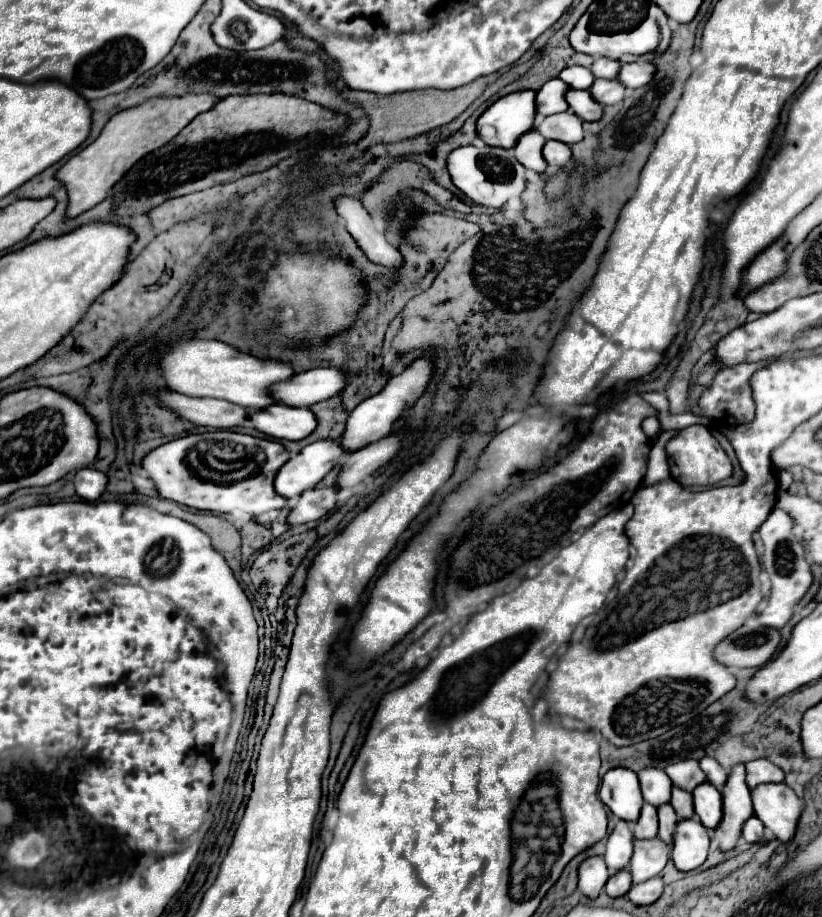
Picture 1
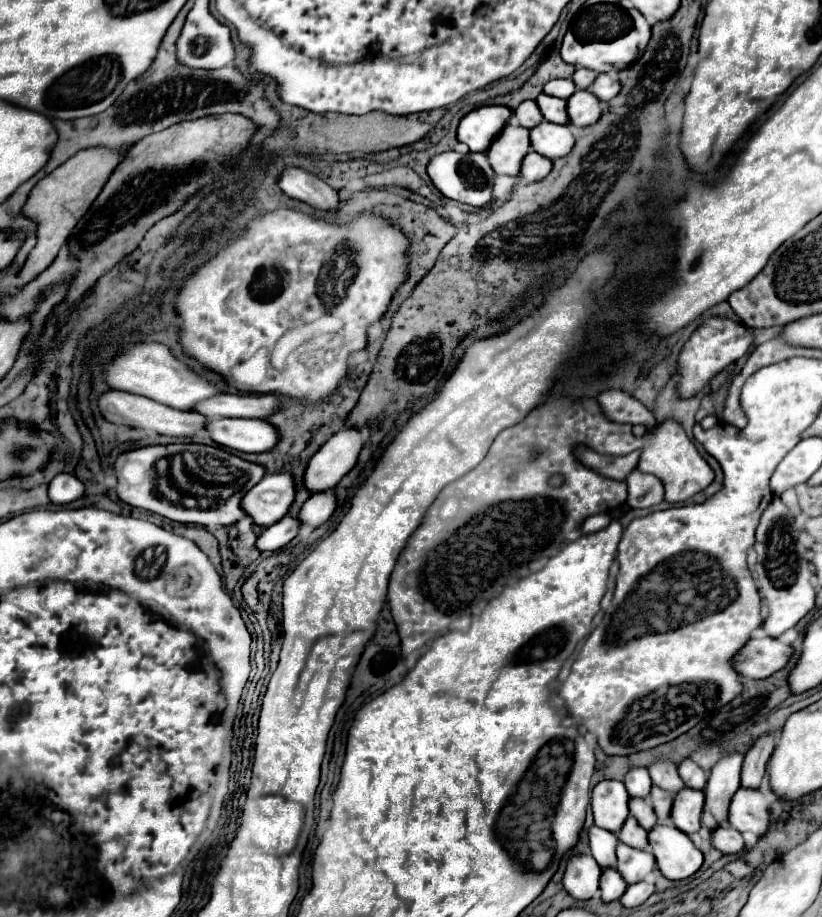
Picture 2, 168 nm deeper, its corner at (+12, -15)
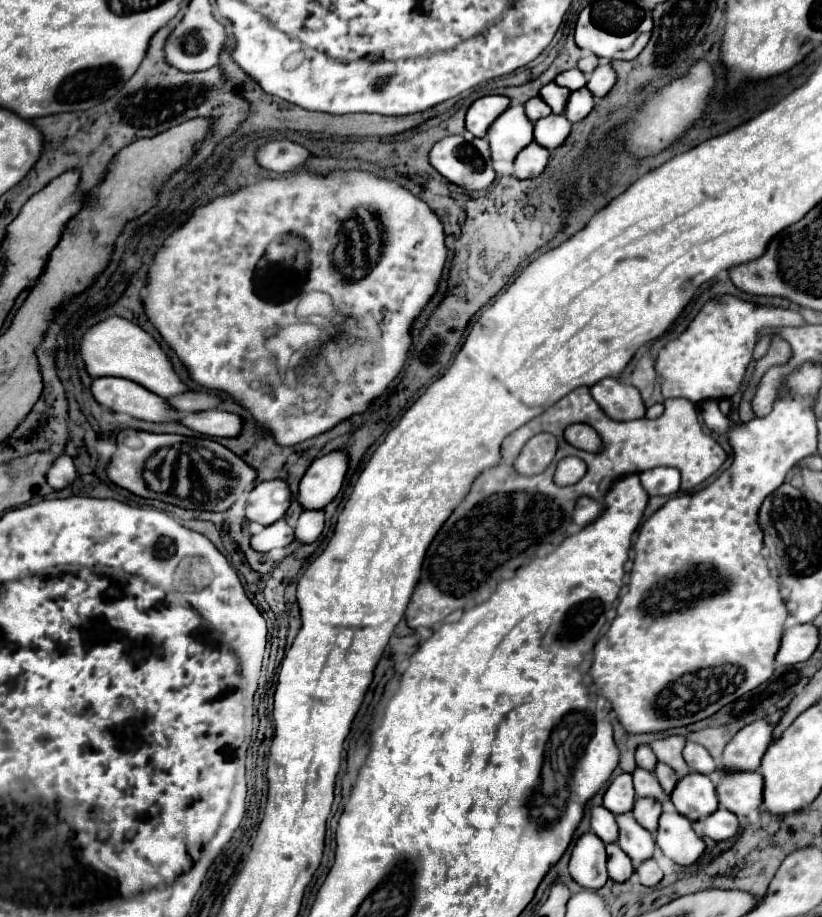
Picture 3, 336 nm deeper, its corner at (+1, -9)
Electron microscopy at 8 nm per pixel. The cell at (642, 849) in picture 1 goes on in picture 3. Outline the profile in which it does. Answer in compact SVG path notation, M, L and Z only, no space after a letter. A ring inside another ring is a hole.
M633 813L615 815L615 821L619 827L619 837L617 837L619 847L631 857L633 865L637 867L641 861L651 859L655 851L655 839L647 829L643 829L635 821Z

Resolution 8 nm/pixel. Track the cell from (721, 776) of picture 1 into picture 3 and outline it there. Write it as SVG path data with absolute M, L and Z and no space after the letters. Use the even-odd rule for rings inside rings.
M687 741L685 743L685 749L683 749L683 759L685 763L689 765L689 771L693 773L703 773L703 775L709 775L715 771L715 761L713 757L709 755L709 751L703 747L703 745L697 745L693 741Z

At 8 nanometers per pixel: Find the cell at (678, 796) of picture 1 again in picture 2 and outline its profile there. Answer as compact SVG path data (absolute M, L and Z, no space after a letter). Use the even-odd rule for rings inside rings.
M652 787L652 791L650 791L650 797L648 797L648 801L650 801L650 805L654 807L654 811L656 811L656 815L658 815L658 821L660 823L670 823L670 811L672 811L672 795L668 793L668 791L662 791L662 789L658 789L658 787Z

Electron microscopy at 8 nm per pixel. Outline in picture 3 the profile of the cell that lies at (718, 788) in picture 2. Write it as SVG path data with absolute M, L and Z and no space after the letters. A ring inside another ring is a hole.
M775 709L763 719L757 719L735 733L735 737L727 743L721 765L733 771L755 771L761 765L763 753L773 741L775 725L781 721L785 709Z

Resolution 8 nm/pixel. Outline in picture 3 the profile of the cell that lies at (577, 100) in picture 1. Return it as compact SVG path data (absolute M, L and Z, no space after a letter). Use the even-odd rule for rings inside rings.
M549 83L539 91L539 95L553 109L553 113L563 113L563 107L565 107L567 97L571 95L571 91L563 89L563 87L555 85L555 83Z

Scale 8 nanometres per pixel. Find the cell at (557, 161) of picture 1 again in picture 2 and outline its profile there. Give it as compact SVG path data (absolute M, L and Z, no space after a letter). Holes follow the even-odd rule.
M530 151L524 161L522 161L522 173L520 177L526 181L526 183L538 183L542 181L548 173L552 171L552 161Z

